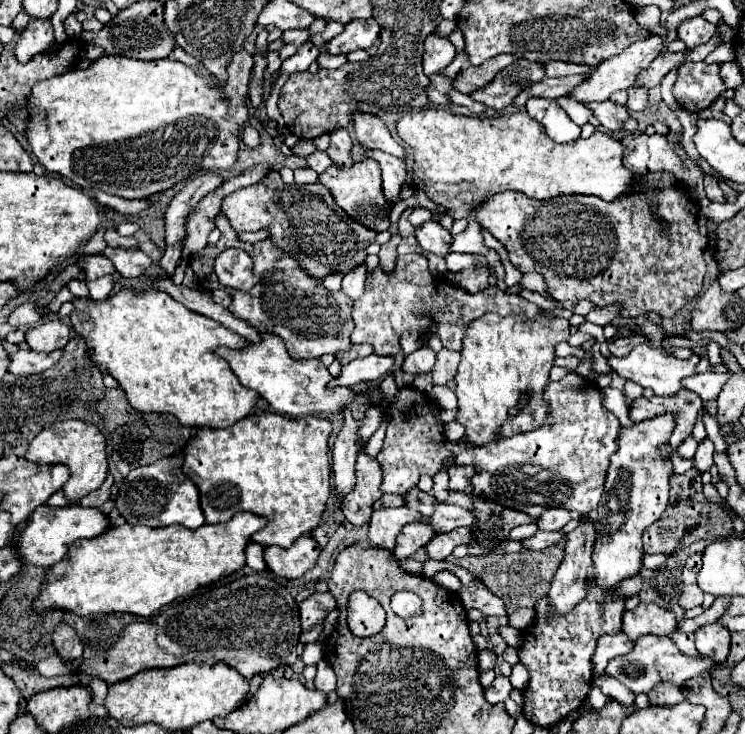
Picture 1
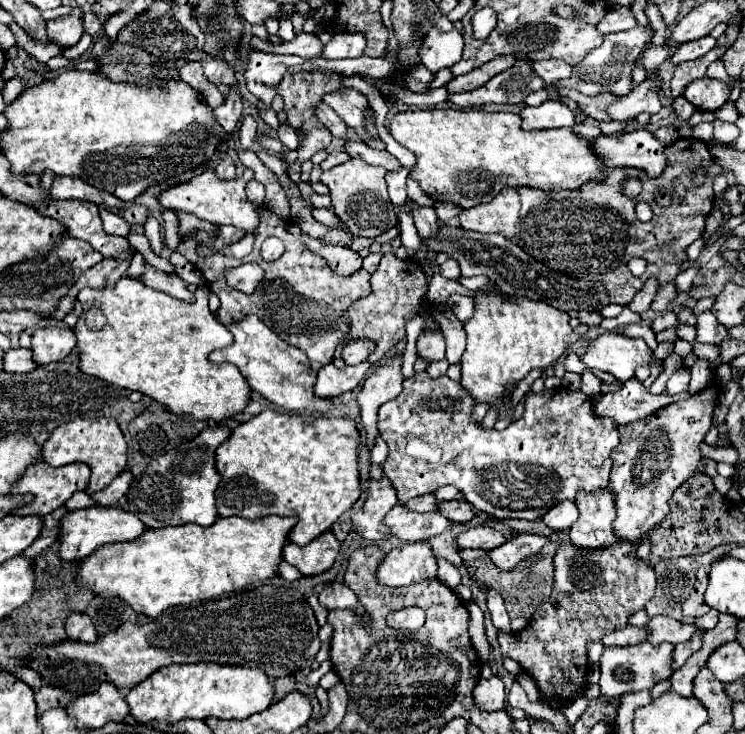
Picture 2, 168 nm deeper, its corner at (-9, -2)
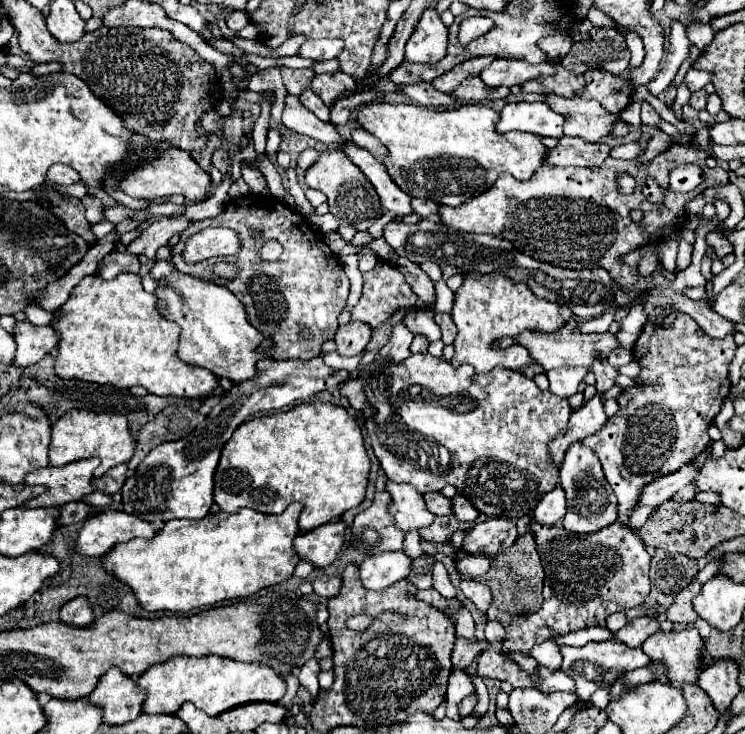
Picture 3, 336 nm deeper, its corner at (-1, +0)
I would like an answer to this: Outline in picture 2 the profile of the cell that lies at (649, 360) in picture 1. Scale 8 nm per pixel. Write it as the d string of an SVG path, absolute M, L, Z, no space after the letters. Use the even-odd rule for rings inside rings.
M603 332L589 340L581 362L587 368L609 372L617 380L625 382L633 378L637 366L647 366L651 356L651 350L641 338L627 338L615 332Z

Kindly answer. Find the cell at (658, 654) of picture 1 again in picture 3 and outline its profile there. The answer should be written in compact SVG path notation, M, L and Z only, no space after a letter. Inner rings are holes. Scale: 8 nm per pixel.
M607 640L607 642L589 642L583 648L573 648L573 646L561 646L563 654L563 666L561 670L567 672L575 684L577 684L577 696L581 700L589 700L589 696L599 690L611 686L621 674L647 666L651 658L641 650L641 648L629 648L619 640Z

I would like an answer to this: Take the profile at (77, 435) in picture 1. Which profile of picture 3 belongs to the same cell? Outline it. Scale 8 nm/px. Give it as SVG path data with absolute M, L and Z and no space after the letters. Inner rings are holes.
M67 412L63 414L51 430L51 444L49 444L49 462L51 466L61 466L61 464L69 464L75 460L83 460L83 458L99 458L99 470L97 474L103 476L109 468L121 464L121 462L129 462L135 450L135 440L127 428L127 418L119 416L119 414L95 414L95 412Z

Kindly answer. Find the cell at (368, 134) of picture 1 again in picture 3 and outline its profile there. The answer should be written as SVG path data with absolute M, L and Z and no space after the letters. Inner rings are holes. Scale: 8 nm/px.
M345 72L335 74L317 74L311 82L311 90L327 104L333 106L343 96L355 94L355 80Z

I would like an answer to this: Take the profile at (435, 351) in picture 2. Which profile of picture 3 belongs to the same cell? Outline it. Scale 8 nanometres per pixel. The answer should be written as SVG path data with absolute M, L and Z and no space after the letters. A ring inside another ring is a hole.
M421 310L415 314L407 314L403 318L403 324L409 328L411 334L415 336L425 336L429 342L441 340L441 330L437 326L437 322L433 320L433 312L431 310Z

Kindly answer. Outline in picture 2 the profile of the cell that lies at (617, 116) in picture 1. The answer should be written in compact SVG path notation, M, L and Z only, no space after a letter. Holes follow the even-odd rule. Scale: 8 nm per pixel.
M555 86L555 90L561 94L561 96L567 96L567 98L571 98L571 100L575 100L577 104L579 104L579 108L585 112L585 114L589 114L591 118L595 118L595 120L605 120L605 122L609 122L609 116L607 116L607 112L605 112L605 108L617 98L617 96L613 96L613 94L595 94L595 96L585 96L585 94L581 94L581 92L577 92L577 90L567 90L567 88L563 88L563 90L559 90L559 86Z

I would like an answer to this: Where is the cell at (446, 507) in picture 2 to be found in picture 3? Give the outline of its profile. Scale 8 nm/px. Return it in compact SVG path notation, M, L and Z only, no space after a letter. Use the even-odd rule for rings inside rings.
M459 494L453 498L453 514L459 522L477 520L477 516L479 516L479 512L475 512L475 506L465 496L459 496Z

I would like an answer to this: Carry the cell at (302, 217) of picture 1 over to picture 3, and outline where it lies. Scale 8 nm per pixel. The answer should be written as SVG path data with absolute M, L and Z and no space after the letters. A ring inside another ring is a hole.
M161 146L159 150L161 150L159 156L147 158L147 162L143 166L139 166L125 180L121 180L119 188L133 198L153 200L153 198L165 198L165 196L181 194L191 202L203 202L213 188L209 174L191 158L189 152L177 150L177 148L167 148L167 146Z

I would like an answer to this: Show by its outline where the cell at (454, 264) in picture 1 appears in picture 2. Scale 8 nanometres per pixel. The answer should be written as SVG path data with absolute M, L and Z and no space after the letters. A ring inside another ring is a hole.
M455 260L443 262L443 264L439 266L439 270L441 270L441 276L443 276L443 278L449 278L449 280L457 280L457 278L461 276L461 274L459 274L459 266L457 266Z

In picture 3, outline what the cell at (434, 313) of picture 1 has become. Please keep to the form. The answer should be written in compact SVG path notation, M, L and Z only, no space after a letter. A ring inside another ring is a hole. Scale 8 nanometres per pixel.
M377 262L377 266L373 270L363 274L363 294L351 312L351 320L353 322L361 320L375 330L379 324L387 322L399 308L405 308L407 304L421 304L421 300L415 296L411 286L407 284L405 276L393 264Z

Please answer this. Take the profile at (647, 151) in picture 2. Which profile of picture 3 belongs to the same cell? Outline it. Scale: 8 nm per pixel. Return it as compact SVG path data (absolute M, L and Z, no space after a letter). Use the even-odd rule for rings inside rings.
M563 136L547 156L551 166L599 166L609 158L611 146L605 142L585 142L579 138Z

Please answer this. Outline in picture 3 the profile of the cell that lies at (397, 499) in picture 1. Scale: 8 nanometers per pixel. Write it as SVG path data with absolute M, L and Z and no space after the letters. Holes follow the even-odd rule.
M429 492L423 498L425 498L425 506L431 514L435 514L435 516L451 514L451 500L447 500L441 492Z

